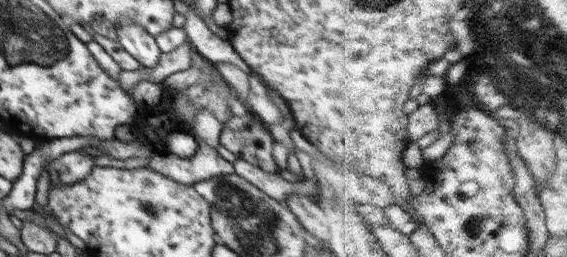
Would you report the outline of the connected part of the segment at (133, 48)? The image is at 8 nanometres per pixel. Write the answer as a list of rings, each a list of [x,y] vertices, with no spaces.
[[[137,24],[116,27],[118,41],[122,47],[143,67],[152,69],[161,56],[160,48],[148,31]]]

